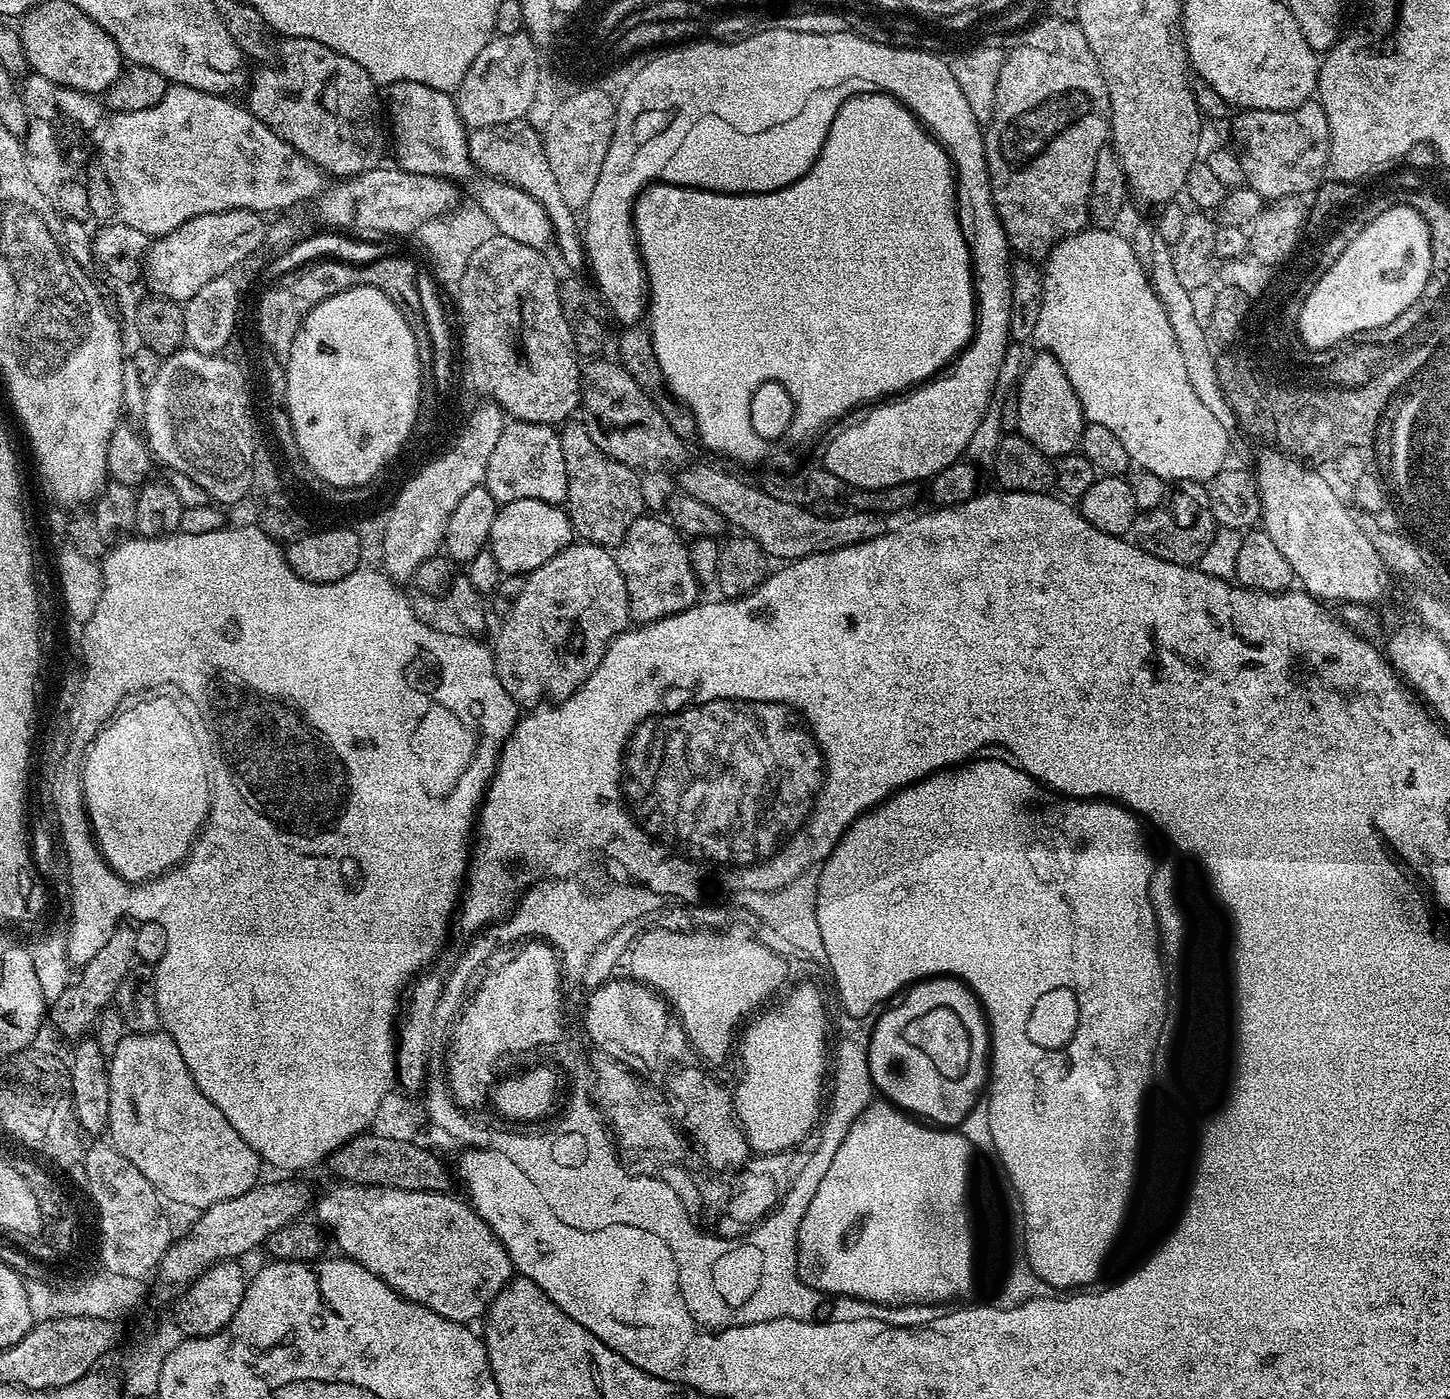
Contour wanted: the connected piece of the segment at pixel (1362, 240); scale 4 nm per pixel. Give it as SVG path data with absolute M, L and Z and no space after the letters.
M1393 203L1385 207L1374 222L1370 222L1362 230L1362 234L1342 251L1341 257L1322 274L1322 278L1312 288L1311 294L1301 308L1299 334L1304 346L1309 350L1329 348L1359 332L1372 330L1372 324L1384 324L1384 320L1394 320L1402 310L1414 306L1418 298L1424 295L1424 287L1432 273L1431 256L1432 233L1428 229L1425 218L1418 210L1408 205Z

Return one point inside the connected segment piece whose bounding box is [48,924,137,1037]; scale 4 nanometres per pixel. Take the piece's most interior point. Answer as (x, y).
(76, 1010)

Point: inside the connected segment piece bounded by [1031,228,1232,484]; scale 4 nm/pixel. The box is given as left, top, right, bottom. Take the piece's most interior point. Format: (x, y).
(1100, 317)

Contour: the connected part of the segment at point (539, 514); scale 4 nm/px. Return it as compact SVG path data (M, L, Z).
M534 498L509 500L497 507L494 526L490 526L487 551L494 554L501 573L518 576L538 570L538 566L550 562L550 558L567 548L573 540L572 523L561 505Z

